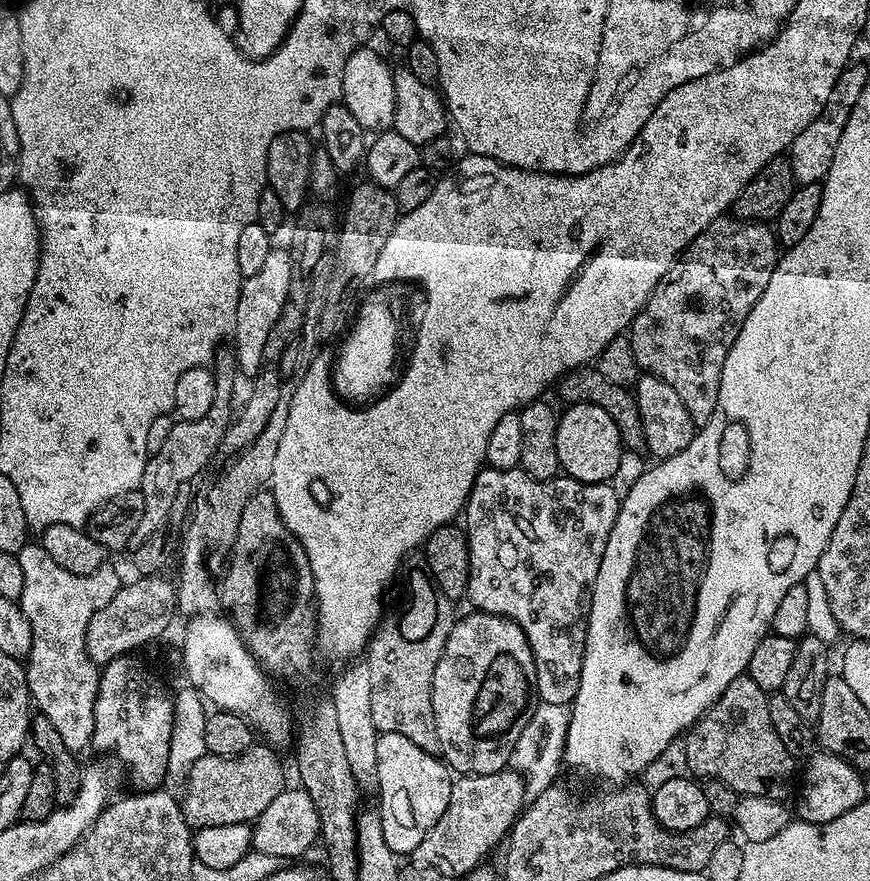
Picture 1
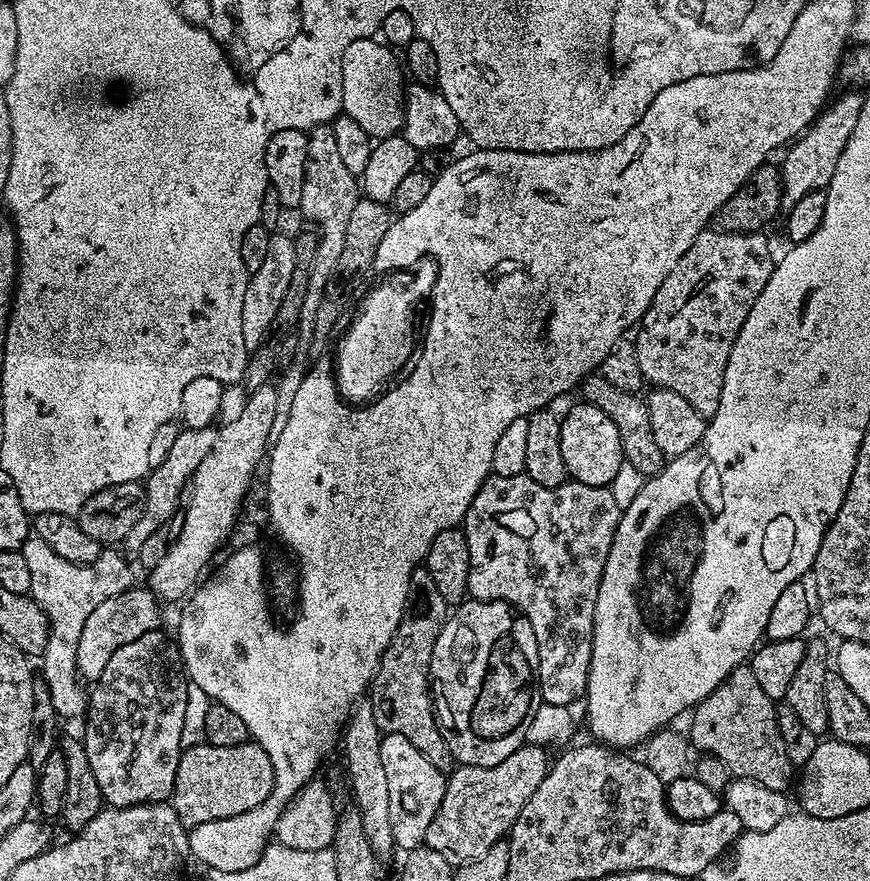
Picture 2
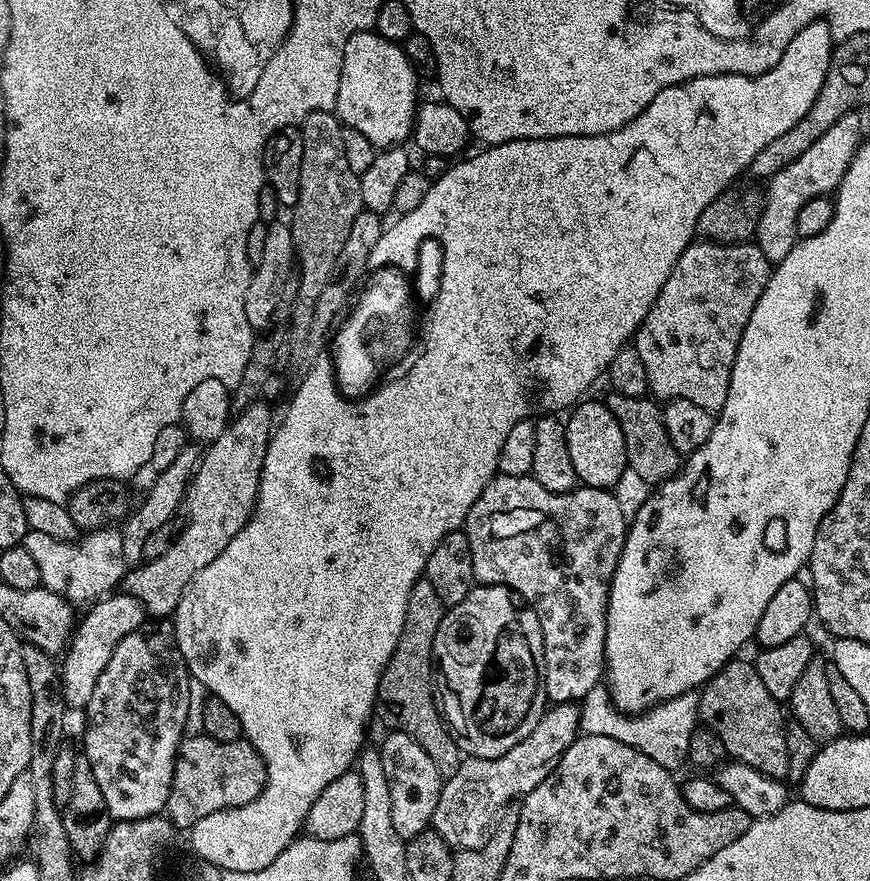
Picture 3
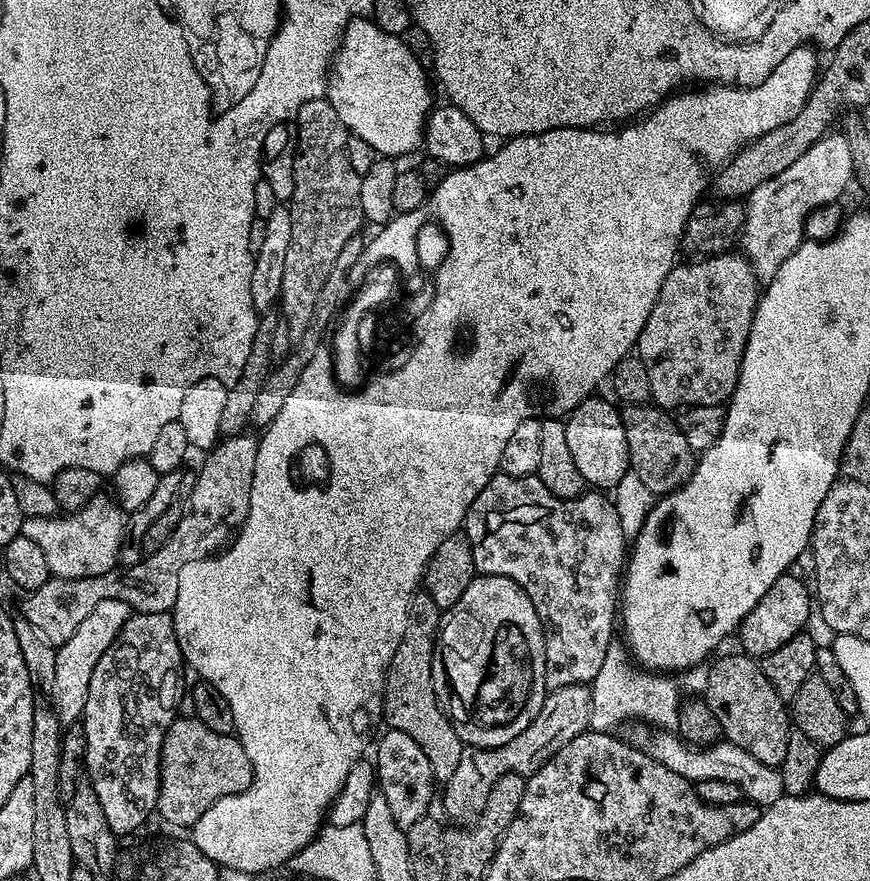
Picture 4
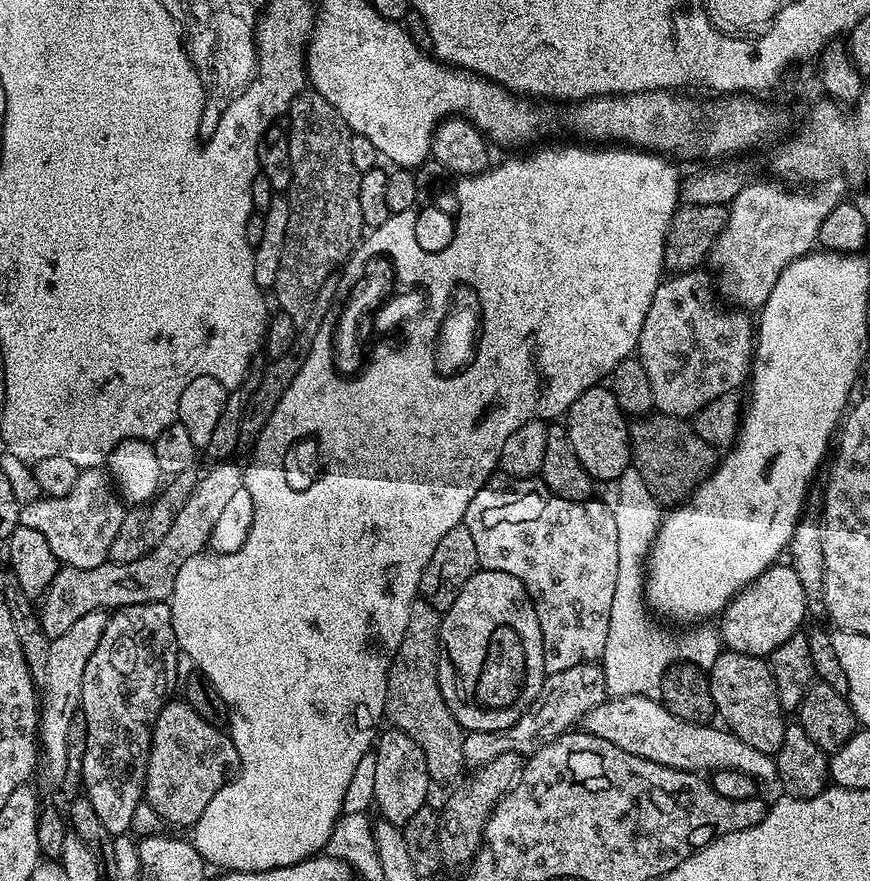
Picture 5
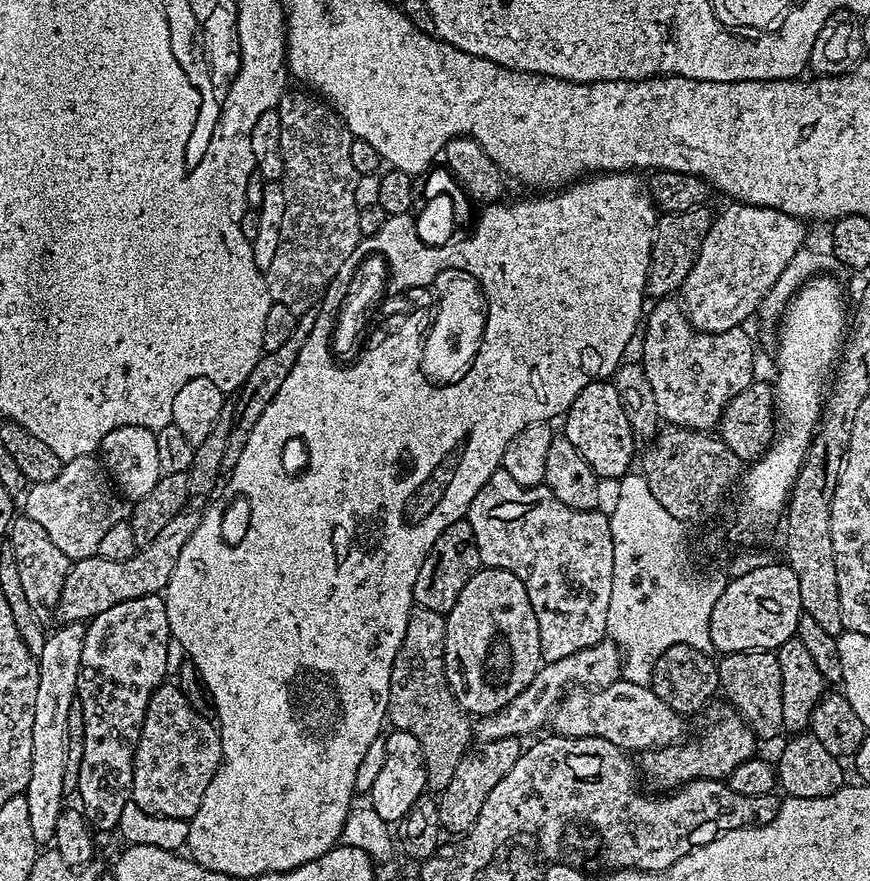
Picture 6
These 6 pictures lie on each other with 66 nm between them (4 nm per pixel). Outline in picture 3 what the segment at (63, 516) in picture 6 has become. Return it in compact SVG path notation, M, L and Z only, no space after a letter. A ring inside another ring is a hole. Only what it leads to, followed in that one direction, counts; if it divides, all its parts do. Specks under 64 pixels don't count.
M117 527L89 529L83 536L79 542L67 542L29 529L24 536L22 546L34 558L43 587L71 601L76 596L84 596L85 600L92 602L92 592L96 592L101 599L100 588L105 588L111 593L115 585L116 587L119 585L128 571L128 565L122 550L123 533Z

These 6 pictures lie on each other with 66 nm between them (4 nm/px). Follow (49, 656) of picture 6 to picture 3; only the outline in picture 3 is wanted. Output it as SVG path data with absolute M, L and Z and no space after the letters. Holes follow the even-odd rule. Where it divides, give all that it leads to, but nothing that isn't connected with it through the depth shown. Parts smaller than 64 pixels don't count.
M109 594L95 601L87 609L89 612L77 623L74 635L63 653L64 664L62 662L59 665L58 687L69 709L87 709L90 694L94 694L94 686L98 686L98 674L102 674L106 662L110 662L118 642L122 642L126 634L139 632L145 627L146 613L142 602L127 594L116 595Z

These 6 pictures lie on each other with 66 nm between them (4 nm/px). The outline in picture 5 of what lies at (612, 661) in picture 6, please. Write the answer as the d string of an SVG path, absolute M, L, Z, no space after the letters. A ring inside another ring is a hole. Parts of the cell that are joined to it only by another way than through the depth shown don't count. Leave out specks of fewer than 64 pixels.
M599 663L580 664L576 668L553 672L544 681L544 689L535 704L505 732L469 732L464 737L464 762L479 766L507 752L531 754L571 732L583 721L585 712L594 710L606 699L604 674Z

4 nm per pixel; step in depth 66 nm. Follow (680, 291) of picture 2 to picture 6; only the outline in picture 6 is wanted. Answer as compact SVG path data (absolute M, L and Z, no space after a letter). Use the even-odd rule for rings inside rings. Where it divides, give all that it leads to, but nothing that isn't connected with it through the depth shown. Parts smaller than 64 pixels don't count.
M660 298L651 305L642 324L646 378L654 390L654 402L665 425L693 428L699 432L715 429L730 398L742 394L754 383L752 340L743 327L725 332L700 332L685 318L679 299Z

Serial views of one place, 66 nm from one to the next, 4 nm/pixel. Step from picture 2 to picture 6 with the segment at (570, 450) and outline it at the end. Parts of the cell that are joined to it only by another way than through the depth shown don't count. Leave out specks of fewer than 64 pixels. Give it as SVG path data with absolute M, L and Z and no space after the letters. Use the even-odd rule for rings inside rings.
M608 380L590 382L590 386L586 386L586 390L582 390L578 398L574 398L562 417L562 423L563 436L574 442L574 450L578 450L578 454L582 454L586 462L590 462L597 477L616 482L630 472L638 440L632 435L632 427L626 418L626 410L615 383Z

